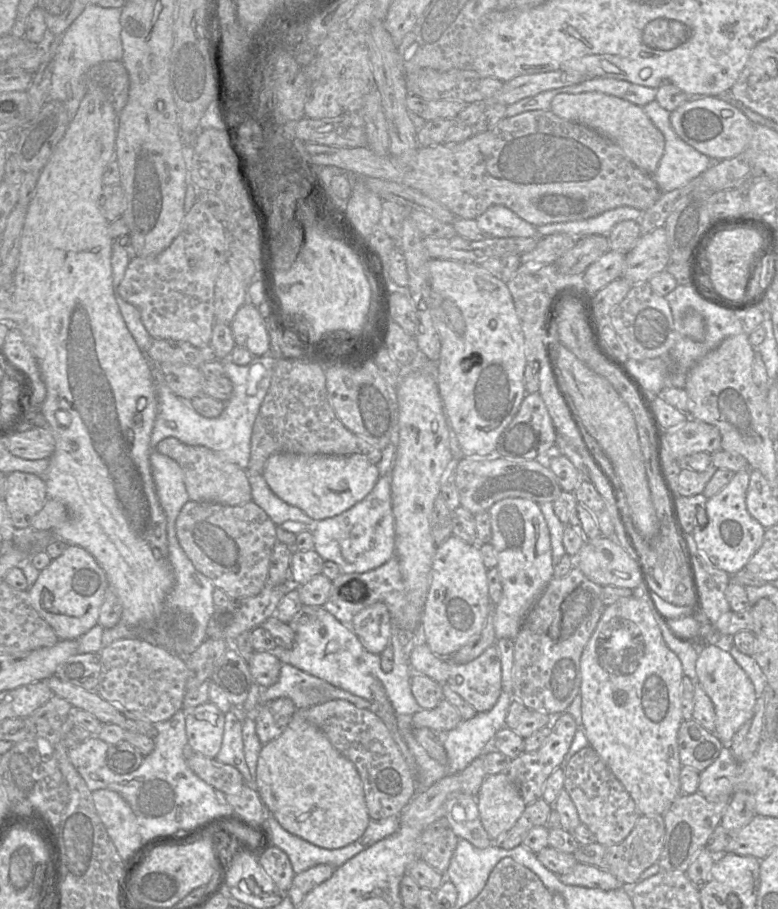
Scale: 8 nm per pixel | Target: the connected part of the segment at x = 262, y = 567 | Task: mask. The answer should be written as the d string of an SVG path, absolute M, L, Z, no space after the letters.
M189 500L180 510L176 520L176 534L180 546L193 566L223 590L231 599L253 597L267 584L270 558L277 542L276 525L255 502L228 506L216 502Z

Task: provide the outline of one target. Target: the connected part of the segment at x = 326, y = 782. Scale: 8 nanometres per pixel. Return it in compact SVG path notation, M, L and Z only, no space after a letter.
M296 709L284 732L262 746L256 771L257 792L270 814L289 833L321 848L342 848L360 838L370 821L363 784L355 765L302 717L302 712Z

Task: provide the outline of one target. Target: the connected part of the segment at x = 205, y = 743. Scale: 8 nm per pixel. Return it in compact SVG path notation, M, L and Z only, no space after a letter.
M210 701L193 708L183 710L186 712L185 726L189 747L208 758L215 758L222 744L225 714Z

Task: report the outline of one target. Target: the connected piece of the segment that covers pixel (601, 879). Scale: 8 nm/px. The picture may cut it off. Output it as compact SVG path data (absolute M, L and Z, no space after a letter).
M579 862L570 872L557 876L562 883L572 886L598 888L605 891L623 887L623 883L612 874L594 865Z

